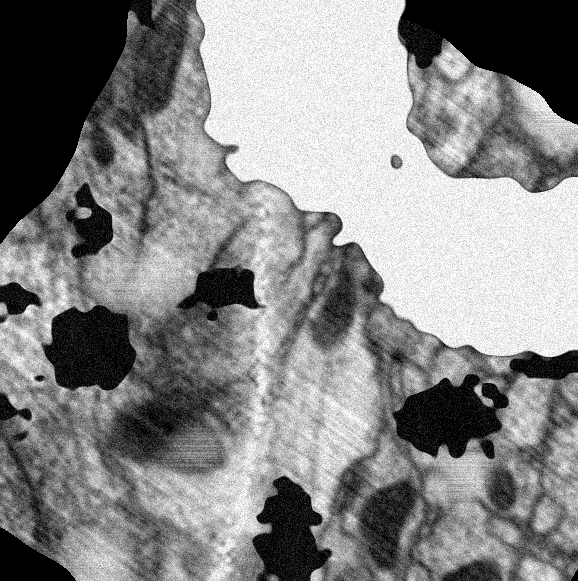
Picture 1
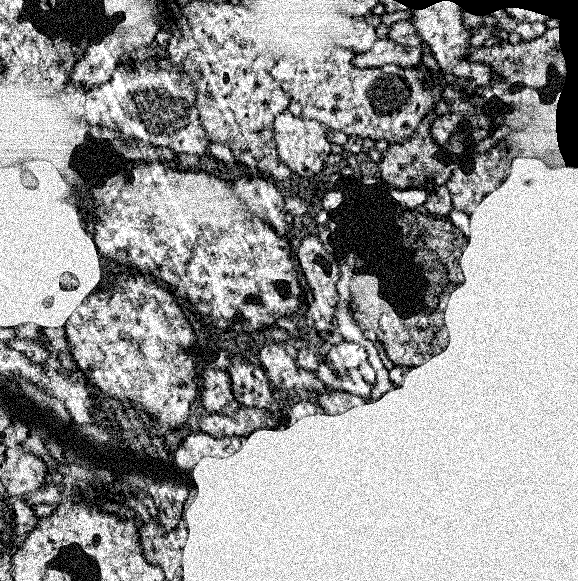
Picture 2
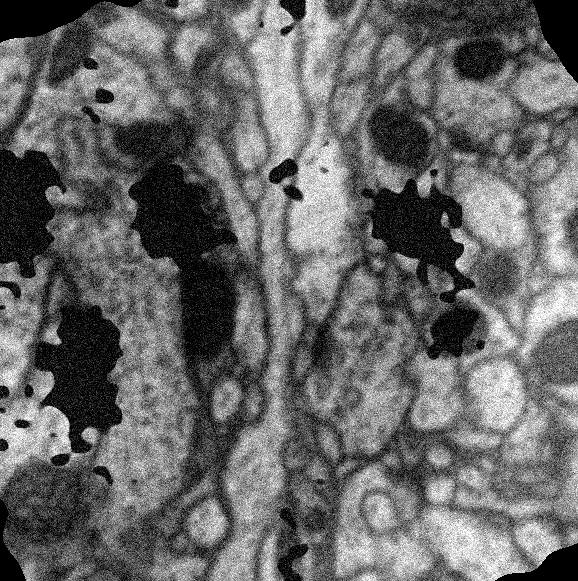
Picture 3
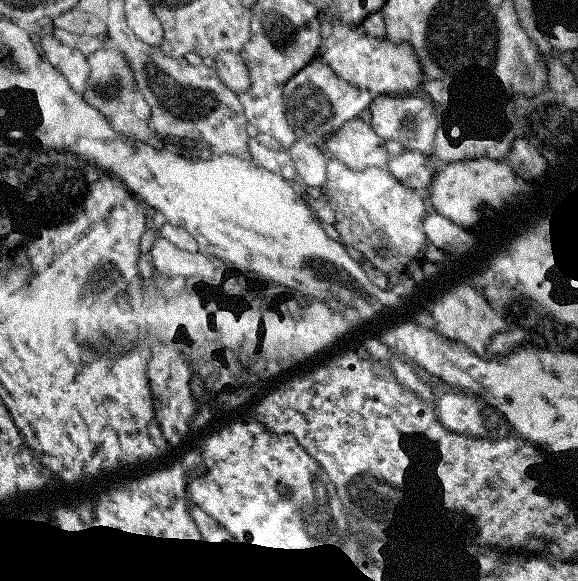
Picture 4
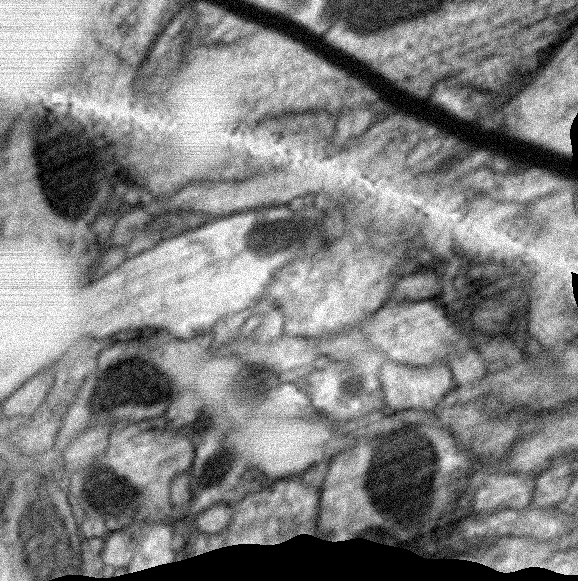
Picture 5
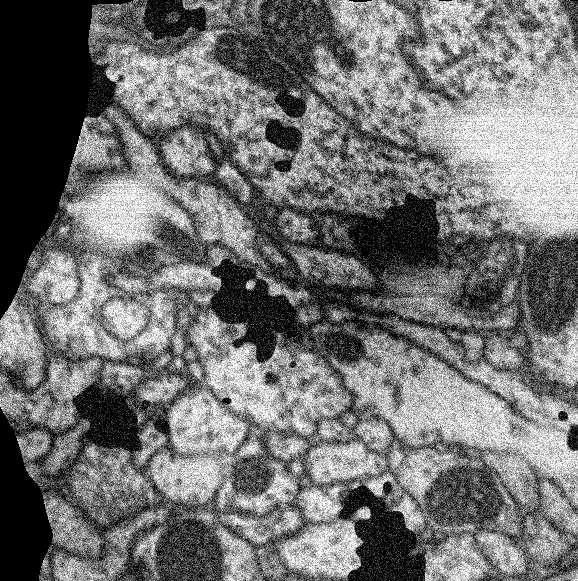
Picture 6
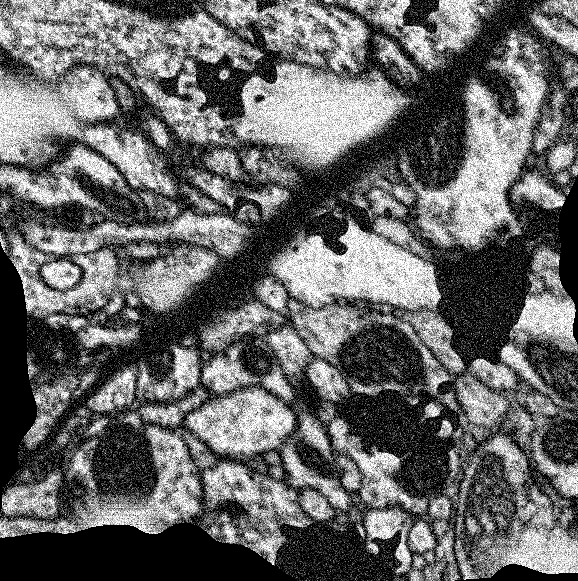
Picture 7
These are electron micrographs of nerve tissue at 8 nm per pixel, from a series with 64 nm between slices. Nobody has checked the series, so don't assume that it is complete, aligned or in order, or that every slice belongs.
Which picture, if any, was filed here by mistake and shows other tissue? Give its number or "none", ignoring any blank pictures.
2

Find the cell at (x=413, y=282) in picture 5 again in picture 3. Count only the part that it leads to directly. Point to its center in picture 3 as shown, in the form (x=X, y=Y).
(x=440, y=456)

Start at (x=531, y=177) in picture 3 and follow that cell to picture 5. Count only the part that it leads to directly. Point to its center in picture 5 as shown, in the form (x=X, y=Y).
(x=214, y=520)

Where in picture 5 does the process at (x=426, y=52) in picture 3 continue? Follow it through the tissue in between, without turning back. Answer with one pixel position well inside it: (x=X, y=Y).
(x=94, y=441)

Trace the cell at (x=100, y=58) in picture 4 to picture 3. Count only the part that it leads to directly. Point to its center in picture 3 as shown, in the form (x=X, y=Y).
(x=348, y=101)

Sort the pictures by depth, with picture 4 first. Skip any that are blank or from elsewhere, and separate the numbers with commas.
4, 1, 5, 7, 6, 3

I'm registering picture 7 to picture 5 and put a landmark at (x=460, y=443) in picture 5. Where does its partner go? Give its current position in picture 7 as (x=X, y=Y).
(x=71, y=452)

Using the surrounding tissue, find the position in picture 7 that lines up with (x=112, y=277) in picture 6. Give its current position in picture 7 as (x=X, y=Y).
(x=46, y=239)

